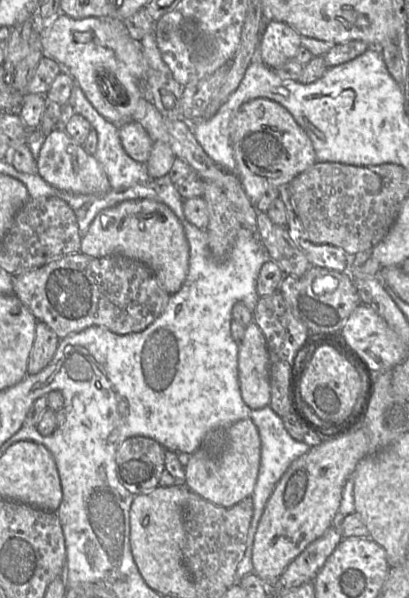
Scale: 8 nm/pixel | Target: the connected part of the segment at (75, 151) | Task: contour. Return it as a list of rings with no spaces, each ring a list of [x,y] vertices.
[[[54,129],[46,136],[37,158],[37,169],[45,182],[67,192],[104,195],[111,189],[109,180],[96,158],[87,154],[64,129]]]

